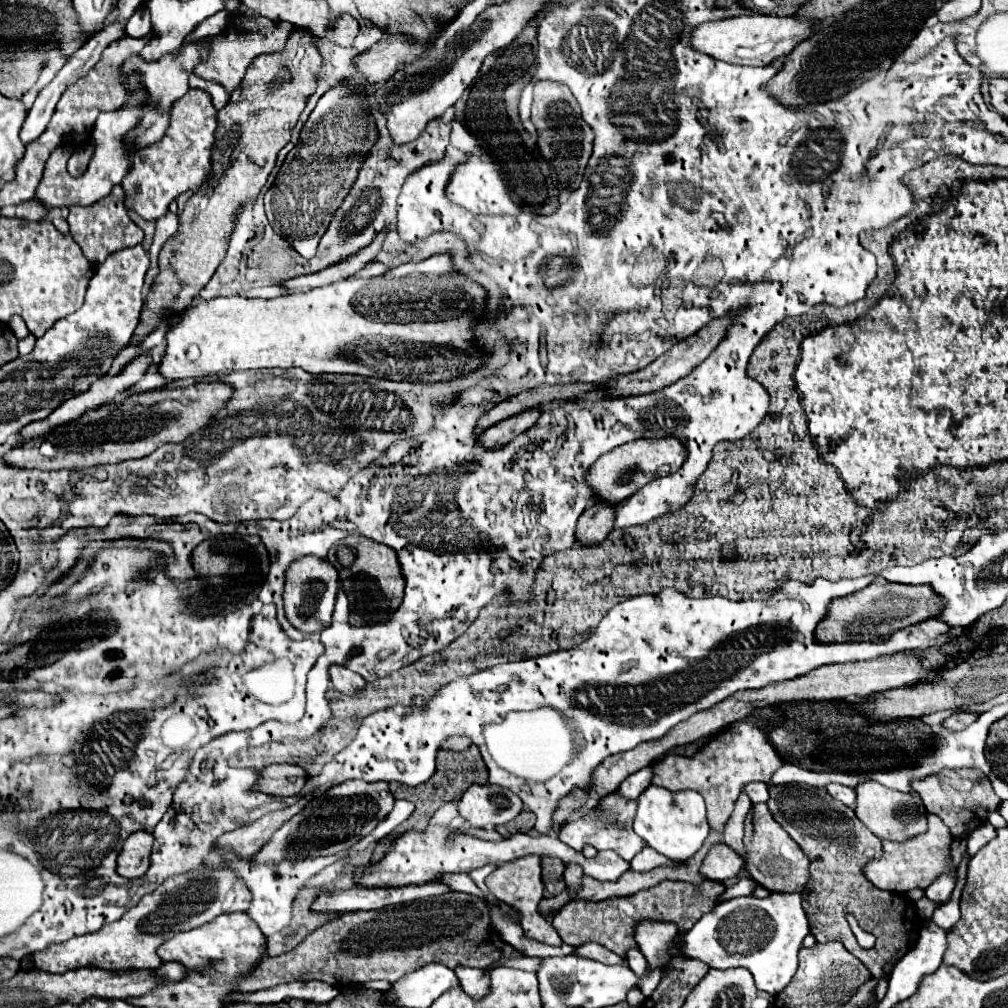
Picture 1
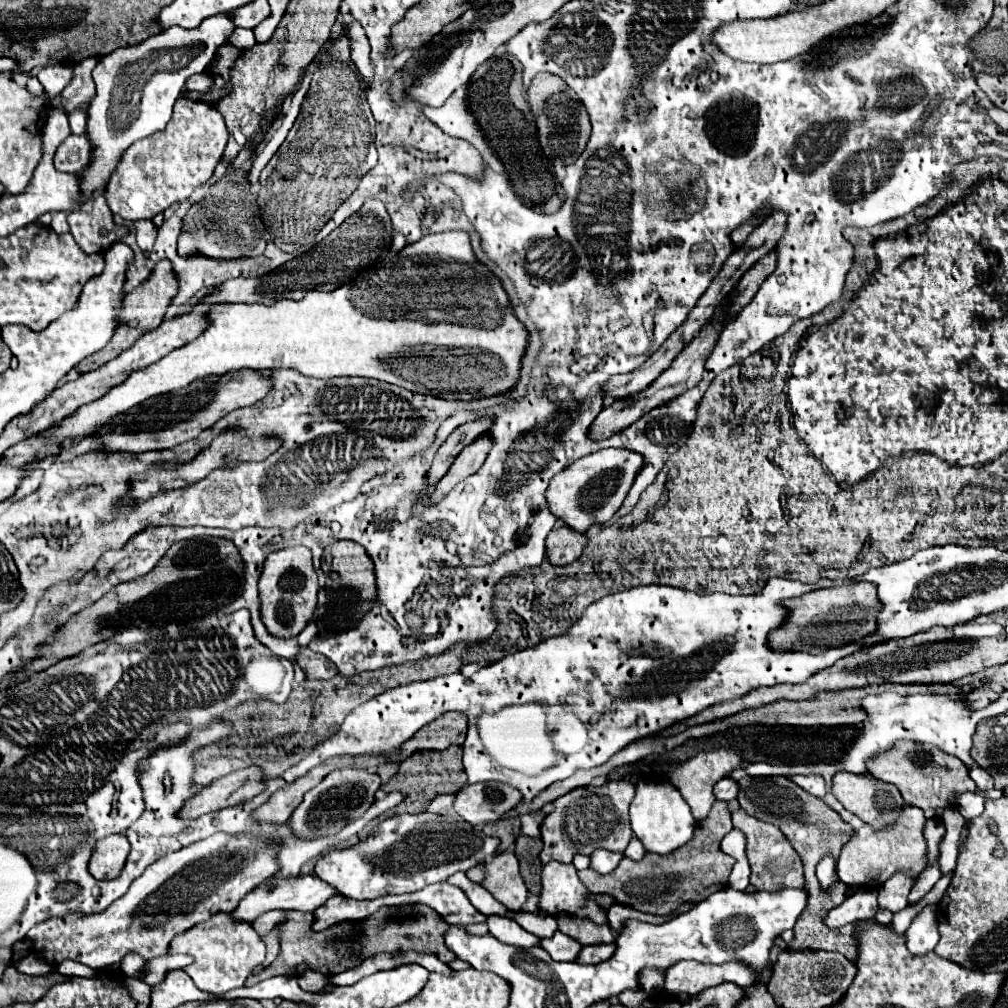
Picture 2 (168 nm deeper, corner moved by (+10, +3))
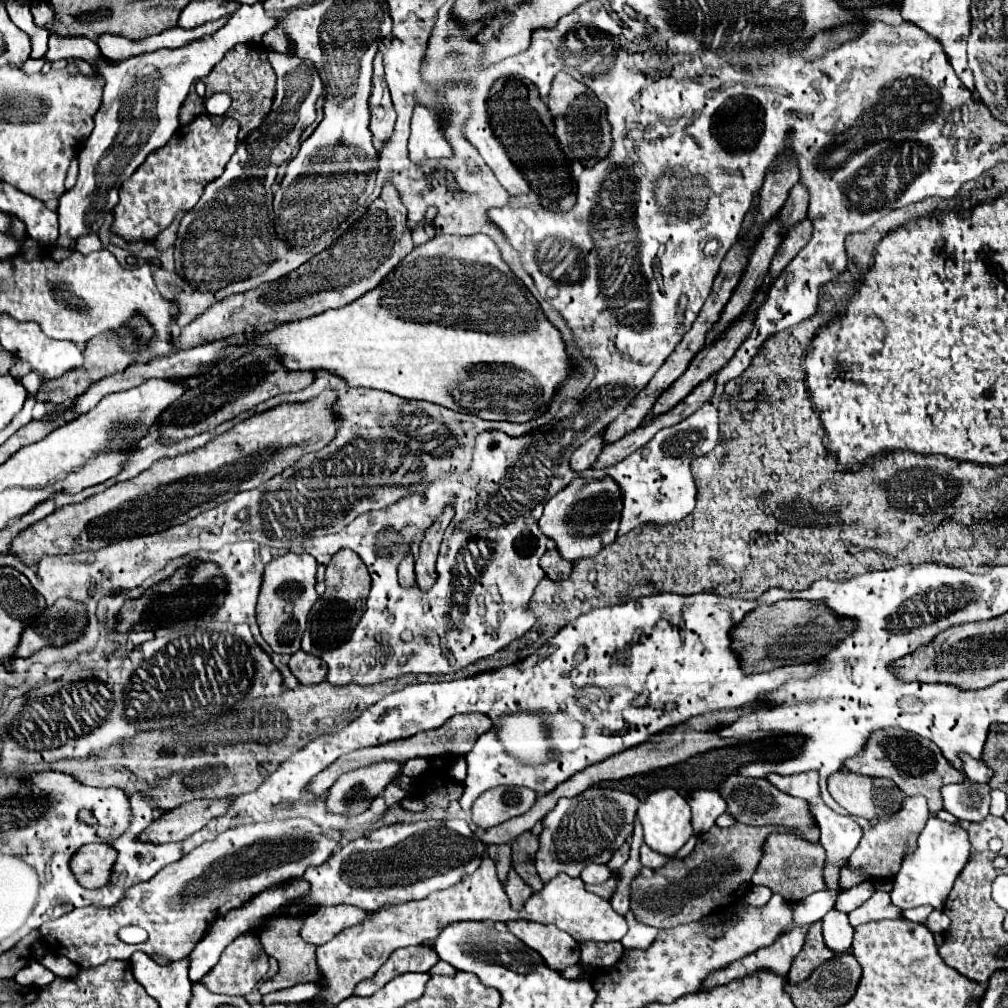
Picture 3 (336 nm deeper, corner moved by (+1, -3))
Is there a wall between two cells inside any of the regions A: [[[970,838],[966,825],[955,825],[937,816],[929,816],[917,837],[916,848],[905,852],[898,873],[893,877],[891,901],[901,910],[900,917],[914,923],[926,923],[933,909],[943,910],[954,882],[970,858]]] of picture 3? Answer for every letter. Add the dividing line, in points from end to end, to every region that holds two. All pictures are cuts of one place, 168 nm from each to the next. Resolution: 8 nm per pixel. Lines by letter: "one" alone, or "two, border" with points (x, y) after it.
A: two, border (933, 908), (926, 904), (913, 906), (901, 912)

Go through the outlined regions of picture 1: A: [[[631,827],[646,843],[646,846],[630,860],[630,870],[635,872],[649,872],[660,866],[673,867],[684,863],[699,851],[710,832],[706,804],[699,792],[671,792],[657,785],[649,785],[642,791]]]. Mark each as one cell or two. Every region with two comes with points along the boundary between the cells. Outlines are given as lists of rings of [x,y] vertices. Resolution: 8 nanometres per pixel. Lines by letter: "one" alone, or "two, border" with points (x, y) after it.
A: two, border (646, 845), (648, 844), (677, 863)

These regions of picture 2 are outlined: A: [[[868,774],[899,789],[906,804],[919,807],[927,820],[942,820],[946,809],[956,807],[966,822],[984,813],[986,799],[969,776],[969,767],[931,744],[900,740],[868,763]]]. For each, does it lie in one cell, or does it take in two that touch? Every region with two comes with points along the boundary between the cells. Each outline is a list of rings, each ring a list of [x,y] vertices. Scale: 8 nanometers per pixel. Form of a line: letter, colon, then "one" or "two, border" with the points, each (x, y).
A: two, border (977, 792), (962, 792), (955, 799), (957, 806)

